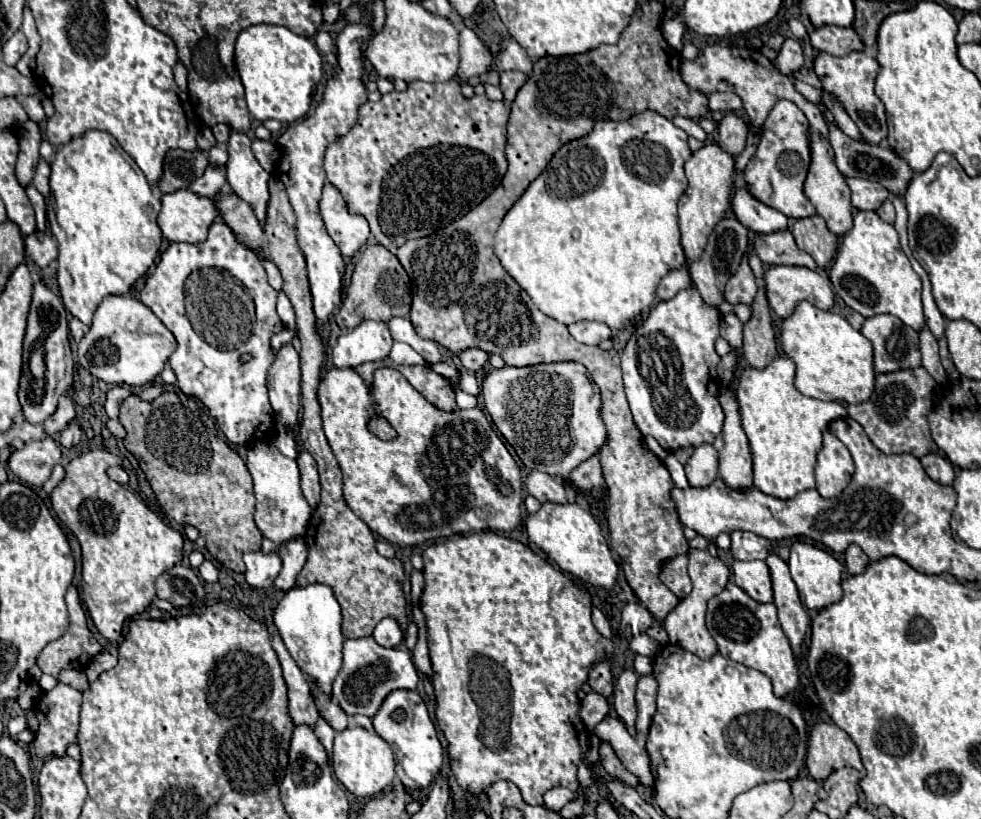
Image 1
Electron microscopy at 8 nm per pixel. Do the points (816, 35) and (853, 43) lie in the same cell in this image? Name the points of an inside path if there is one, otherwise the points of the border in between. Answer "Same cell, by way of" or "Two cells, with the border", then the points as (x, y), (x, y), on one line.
Same cell, by way of (823, 45), (845, 49)

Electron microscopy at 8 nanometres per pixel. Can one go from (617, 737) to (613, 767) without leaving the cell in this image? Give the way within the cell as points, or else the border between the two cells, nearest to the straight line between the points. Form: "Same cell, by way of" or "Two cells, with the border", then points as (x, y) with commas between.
Two cells, with the border (602, 742), (607, 742), (607, 744), (611, 745), (617, 758), (625, 765), (625, 768), (637, 776), (640, 785)

